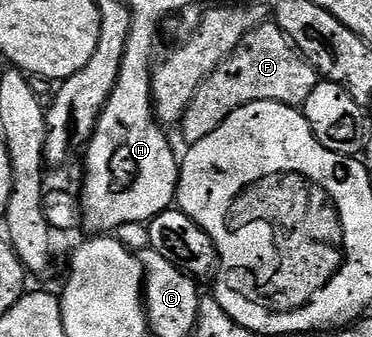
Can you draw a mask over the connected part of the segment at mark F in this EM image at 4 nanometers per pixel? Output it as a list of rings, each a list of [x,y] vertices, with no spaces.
[[[262,21],[250,30],[236,50],[220,62],[217,70],[197,89],[181,117],[179,129],[186,143],[192,144],[203,140],[203,136],[211,136],[211,132],[215,132],[215,128],[219,128],[219,124],[231,116],[231,112],[252,102],[271,100],[288,106],[304,107],[307,96],[311,96],[318,81],[316,68],[298,52],[287,35],[278,28],[276,21]]]

